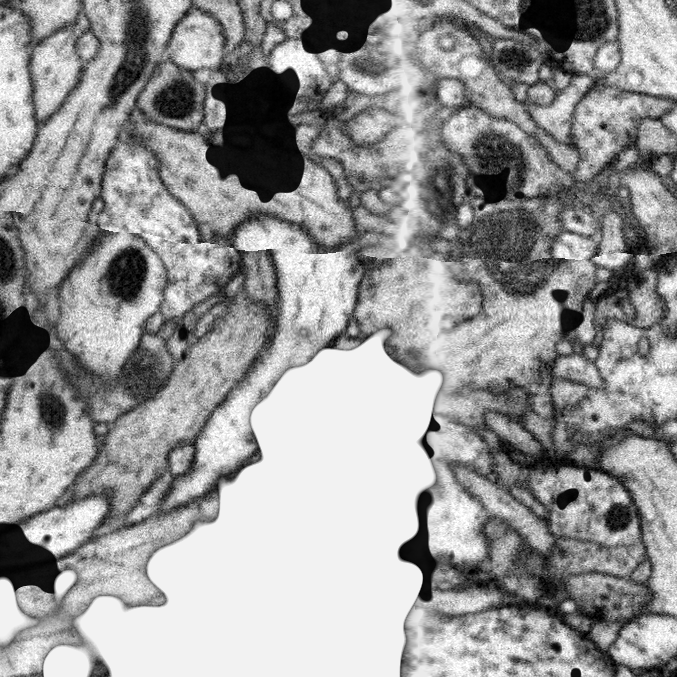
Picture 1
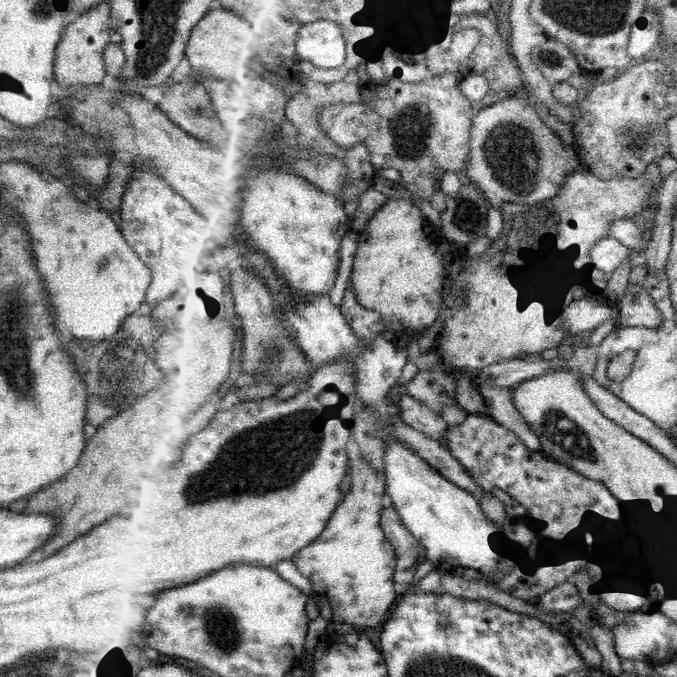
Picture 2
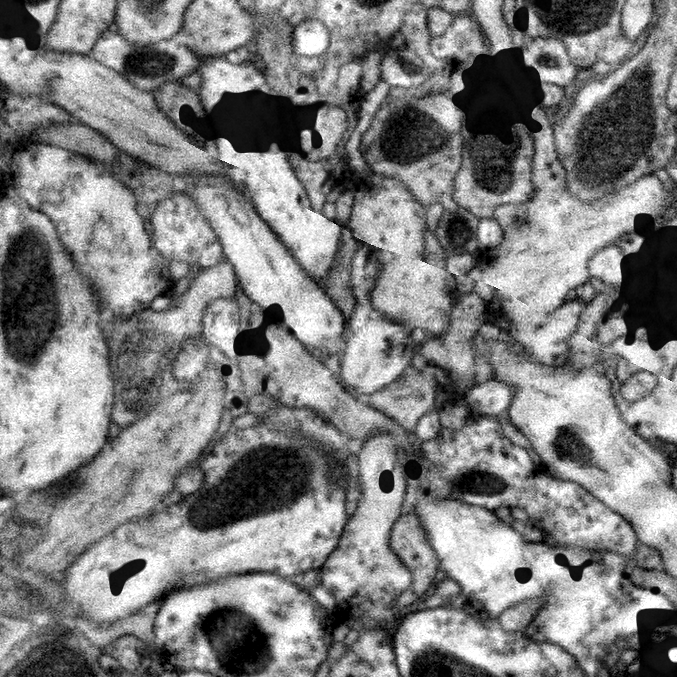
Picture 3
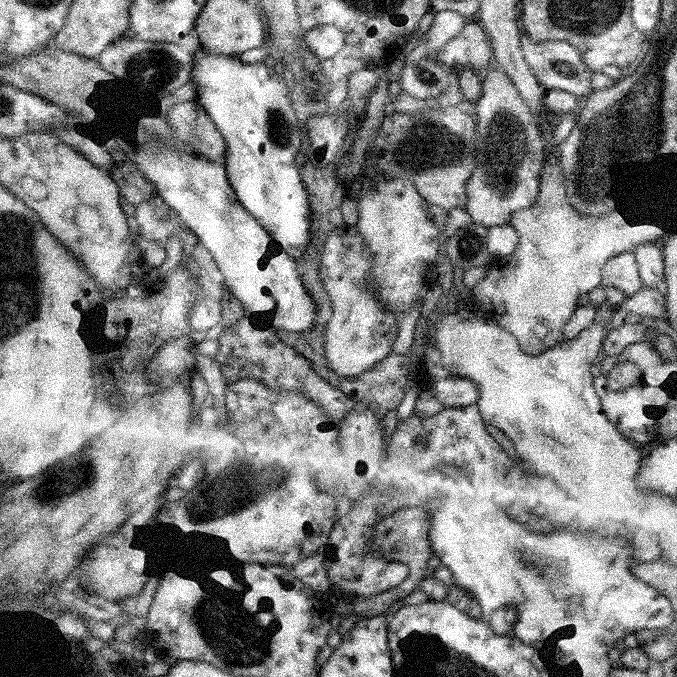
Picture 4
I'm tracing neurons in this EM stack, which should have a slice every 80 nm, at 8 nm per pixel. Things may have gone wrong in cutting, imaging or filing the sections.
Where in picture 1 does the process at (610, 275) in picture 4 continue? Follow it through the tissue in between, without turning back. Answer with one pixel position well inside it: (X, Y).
(573, 251)

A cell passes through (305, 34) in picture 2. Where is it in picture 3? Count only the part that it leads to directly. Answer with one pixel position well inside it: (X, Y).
(312, 38)

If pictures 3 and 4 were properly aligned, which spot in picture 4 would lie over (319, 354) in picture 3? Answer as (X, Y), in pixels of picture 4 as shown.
(296, 345)

